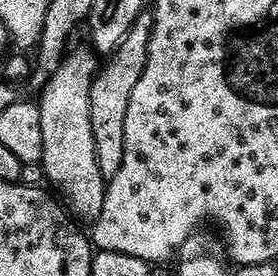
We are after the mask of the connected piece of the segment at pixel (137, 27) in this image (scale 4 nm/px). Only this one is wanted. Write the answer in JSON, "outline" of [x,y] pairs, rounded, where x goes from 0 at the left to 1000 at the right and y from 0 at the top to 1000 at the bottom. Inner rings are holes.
{"outline":[[[511,58],[471,101],[471,116],[442,145],[442,159],[406,196],[388,199],[392,225],[360,243],[335,315],[320,337],[327,362],[327,478],[342,493],[342,565],[356,580],[356,623],[378,649],[417,638],[428,609],[442,609],[442,565],[457,536],[457,391],[471,391],[471,333],[486,333],[486,304],[500,304],[500,275],[514,275],[514,246],[529,239],[536,149],[550,127],[550,69]]]}

